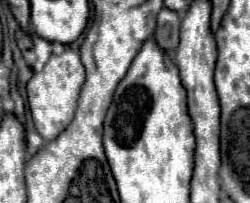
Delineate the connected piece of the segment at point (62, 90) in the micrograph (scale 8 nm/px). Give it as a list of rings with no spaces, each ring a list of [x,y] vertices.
[[[69,47],[61,55],[51,55],[45,67],[37,75],[33,75],[31,81],[27,83],[27,99],[35,121],[35,129],[45,141],[55,139],[71,123],[83,83],[85,83],[85,67],[79,55]]]

